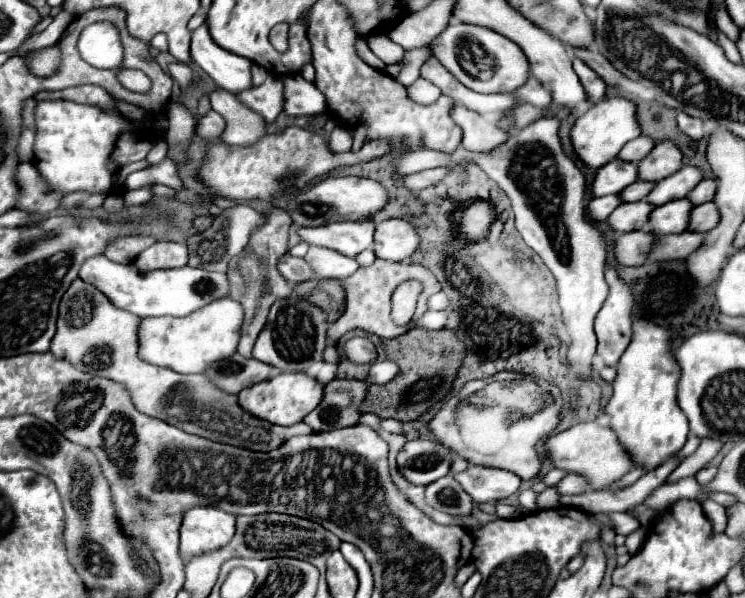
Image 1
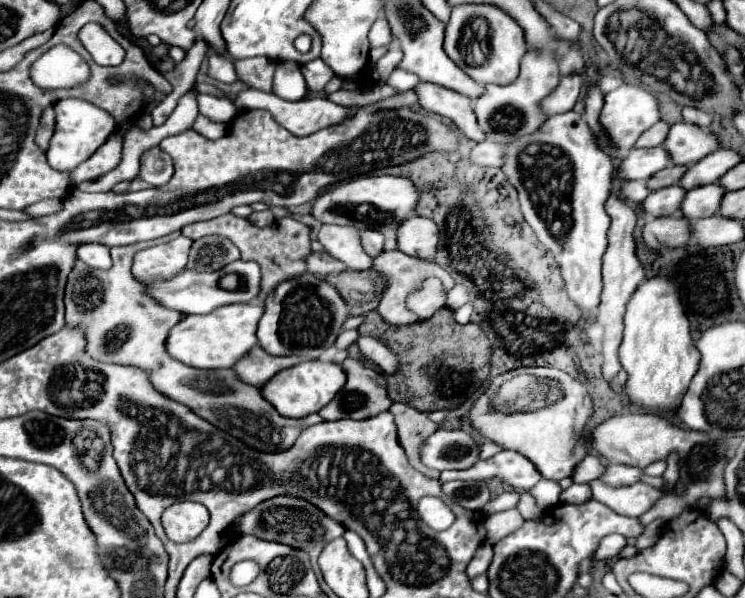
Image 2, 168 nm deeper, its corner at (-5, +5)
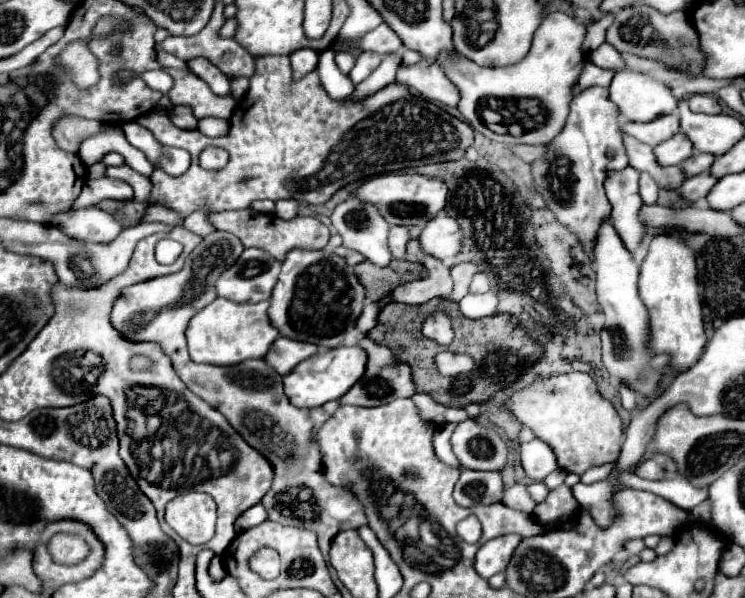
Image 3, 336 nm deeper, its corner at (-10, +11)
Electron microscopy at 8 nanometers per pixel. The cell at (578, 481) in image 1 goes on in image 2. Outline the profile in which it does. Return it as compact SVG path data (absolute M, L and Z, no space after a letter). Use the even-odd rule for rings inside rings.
M608 465L600 477L602 483L610 487L620 487L620 485L632 485L640 479L642 469L632 469L626 465Z

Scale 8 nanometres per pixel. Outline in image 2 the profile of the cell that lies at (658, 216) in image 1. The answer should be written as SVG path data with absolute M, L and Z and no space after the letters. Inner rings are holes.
M706 185L706 187L696 187L686 193L680 211L686 219L700 219L700 217L710 217L718 213L722 195L726 191L718 185Z

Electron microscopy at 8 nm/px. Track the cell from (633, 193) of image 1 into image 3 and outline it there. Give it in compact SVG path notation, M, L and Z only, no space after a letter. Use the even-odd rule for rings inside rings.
M695 153L683 163L683 171L689 175L699 175L703 171L709 171L713 161L715 161L715 157L711 157L709 153Z

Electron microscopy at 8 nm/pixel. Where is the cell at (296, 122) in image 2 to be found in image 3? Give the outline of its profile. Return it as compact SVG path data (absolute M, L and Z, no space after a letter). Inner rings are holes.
M391 53L391 55L385 55L381 65L363 81L355 87L353 95L349 99L359 99L359 97L367 97L367 93L375 93L379 91L381 87L389 85L395 81L395 73L397 73L397 65L401 65L401 55L399 53Z

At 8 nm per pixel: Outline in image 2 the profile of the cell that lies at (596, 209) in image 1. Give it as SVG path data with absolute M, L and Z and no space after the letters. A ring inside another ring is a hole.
M634 181L634 183L624 183L622 189L620 189L620 195L626 199L626 201L642 201L646 199L650 191L646 189L646 183L644 181Z

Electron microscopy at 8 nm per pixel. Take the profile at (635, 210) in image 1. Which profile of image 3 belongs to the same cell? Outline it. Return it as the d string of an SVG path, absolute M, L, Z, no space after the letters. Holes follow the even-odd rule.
M709 171L707 173L699 173L699 175L693 175L689 179L683 181L681 189L679 189L679 195L691 203L707 197L707 193L713 189L713 185L717 183L719 179L715 175L711 175Z

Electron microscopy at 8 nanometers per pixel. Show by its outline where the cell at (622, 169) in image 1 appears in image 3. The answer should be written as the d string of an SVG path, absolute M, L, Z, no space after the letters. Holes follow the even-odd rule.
M677 133L675 137L655 147L655 155L657 155L657 161L661 161L661 165L679 165L693 153L695 153L693 143L683 133Z

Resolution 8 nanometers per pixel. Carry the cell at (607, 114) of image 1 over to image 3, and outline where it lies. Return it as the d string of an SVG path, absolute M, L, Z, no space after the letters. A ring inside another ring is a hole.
M619 71L611 81L611 101L619 107L627 121L653 121L659 115L673 113L677 99L671 89L645 73Z

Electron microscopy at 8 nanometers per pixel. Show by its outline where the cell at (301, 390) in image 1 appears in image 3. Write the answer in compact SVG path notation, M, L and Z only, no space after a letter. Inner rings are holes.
M355 345L355 347L335 347L321 351L307 361L299 363L289 375L285 375L285 393L291 397L293 405L299 407L319 407L331 399L343 397L365 373L367 365L367 353Z

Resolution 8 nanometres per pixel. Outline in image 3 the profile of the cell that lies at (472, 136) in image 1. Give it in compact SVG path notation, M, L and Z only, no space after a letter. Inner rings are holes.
M425 59L415 65L401 65L395 81L409 85L427 99L435 99L451 107L455 107L459 101L459 91L455 85L451 85L451 81L447 81L447 75L439 69L439 65Z

